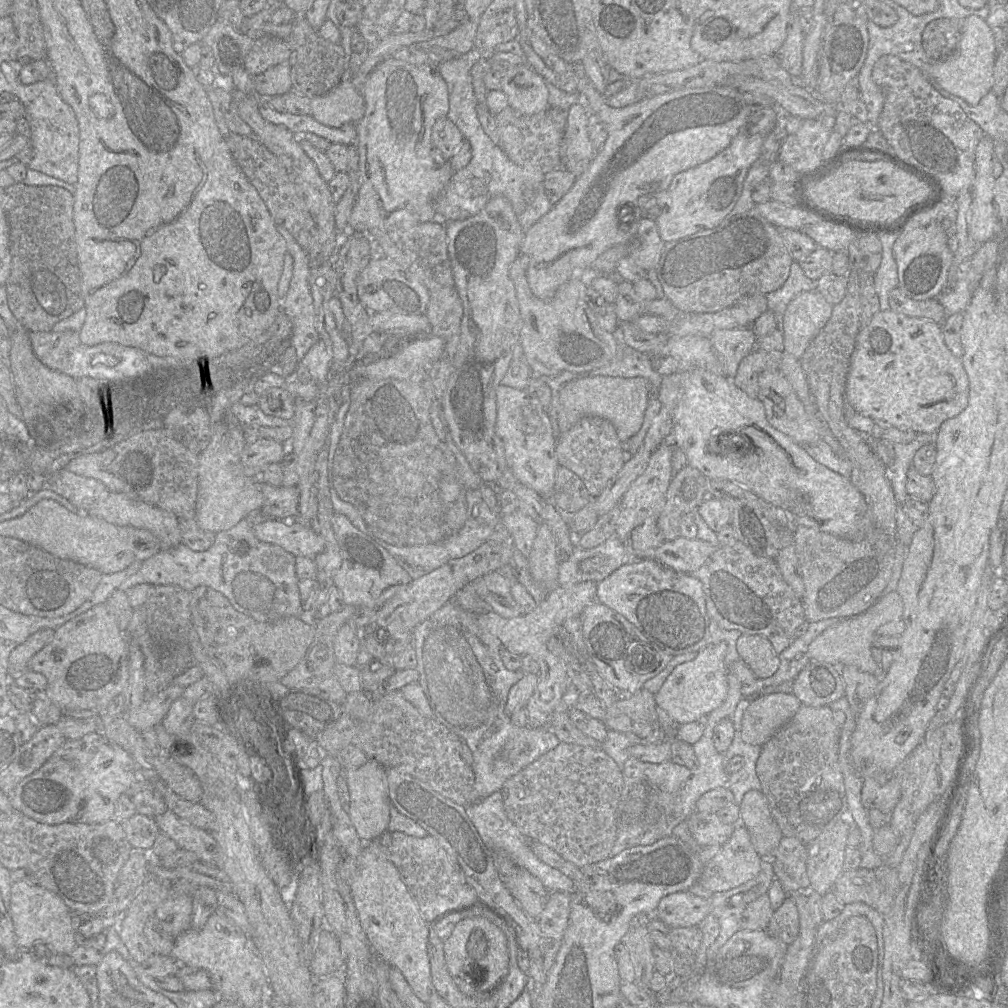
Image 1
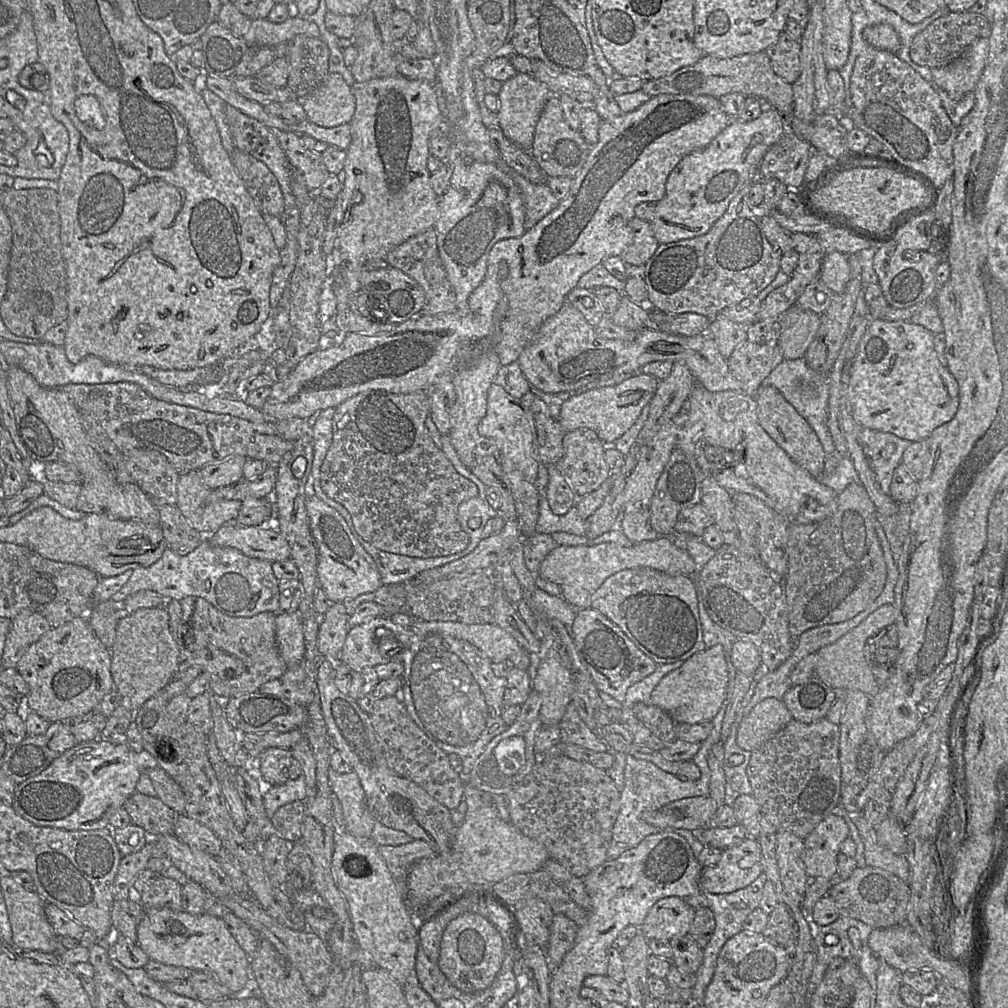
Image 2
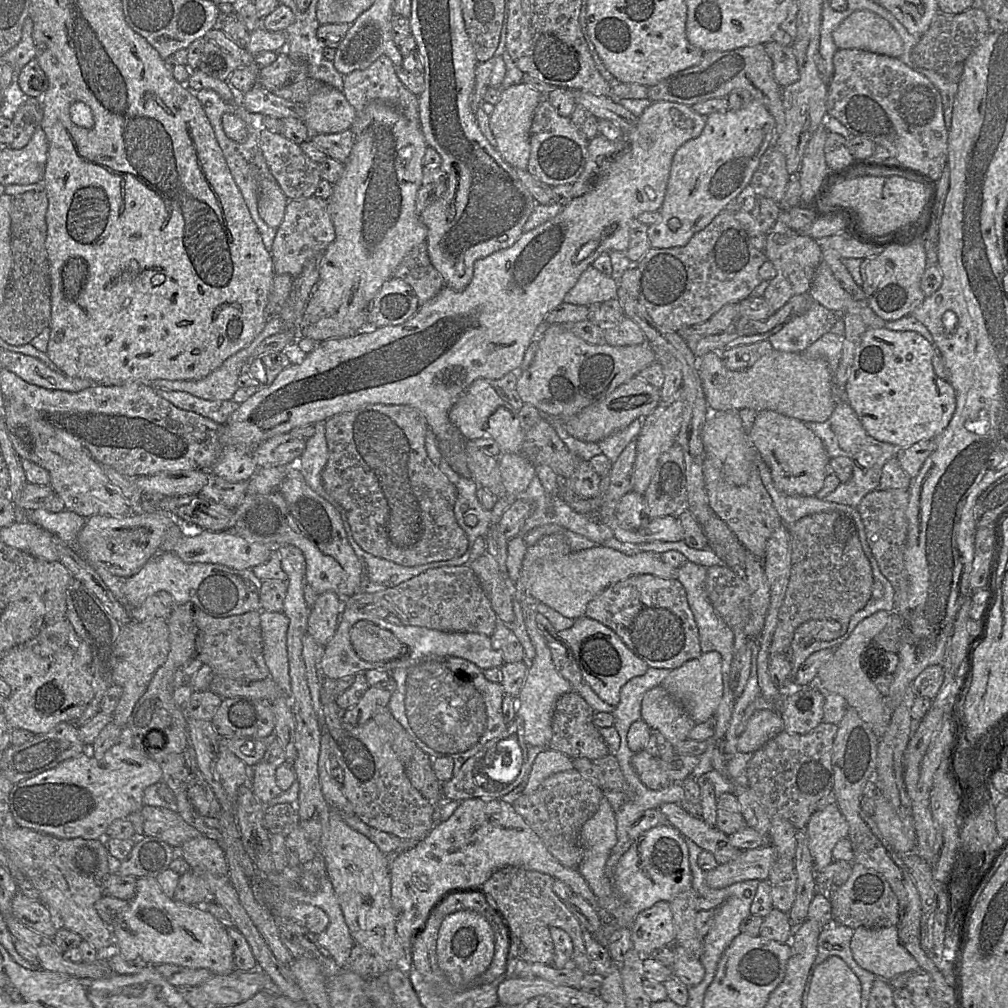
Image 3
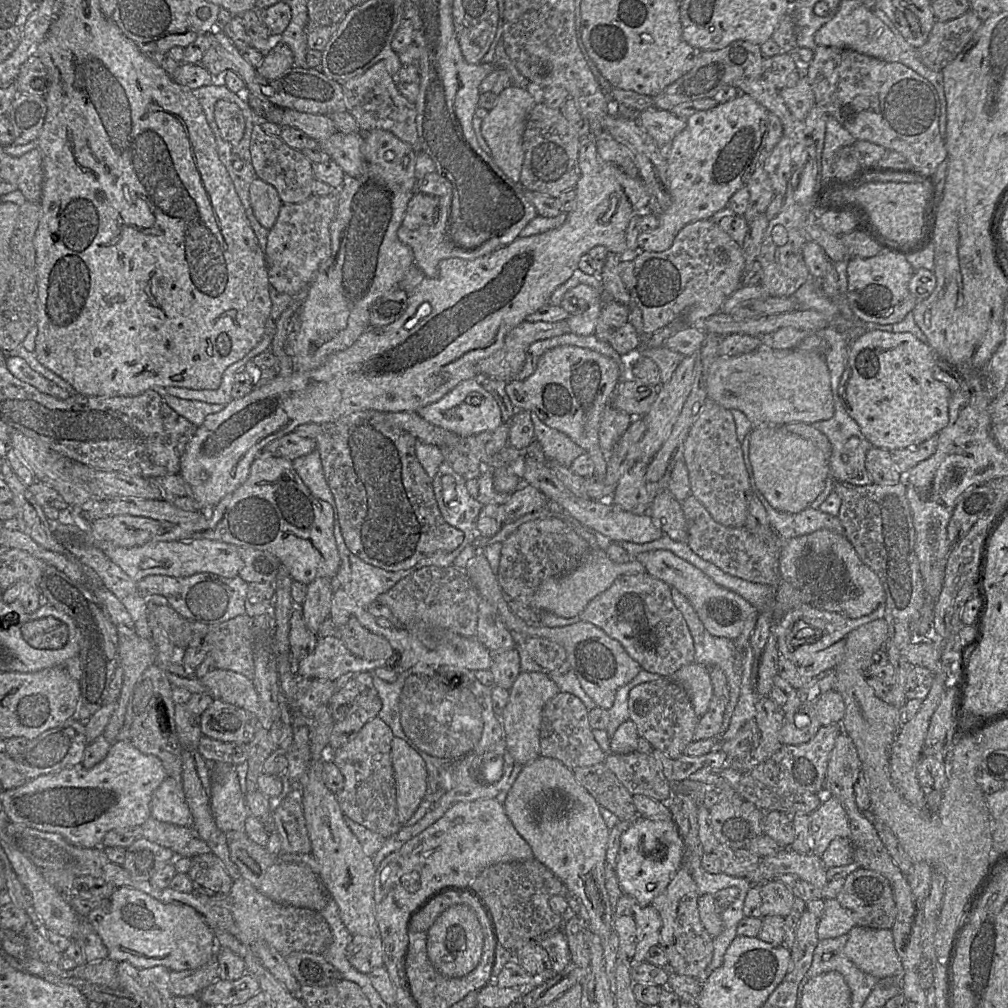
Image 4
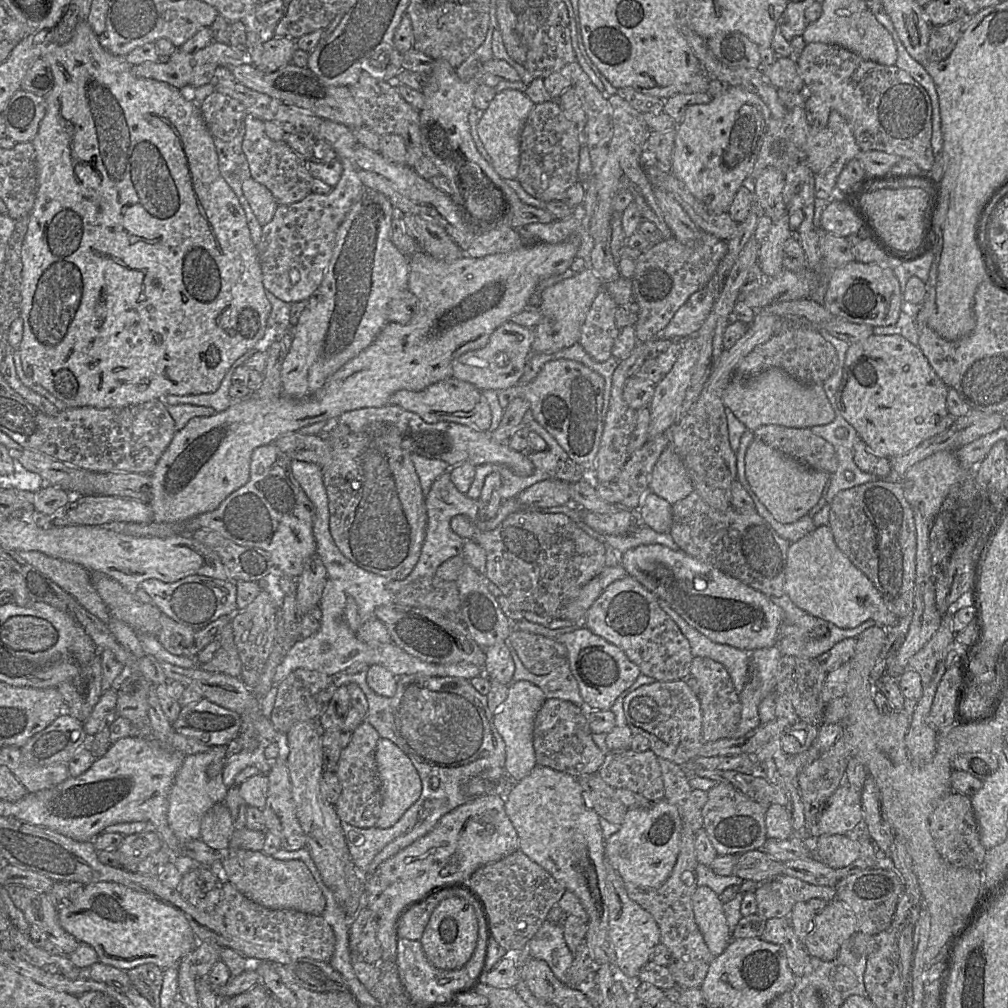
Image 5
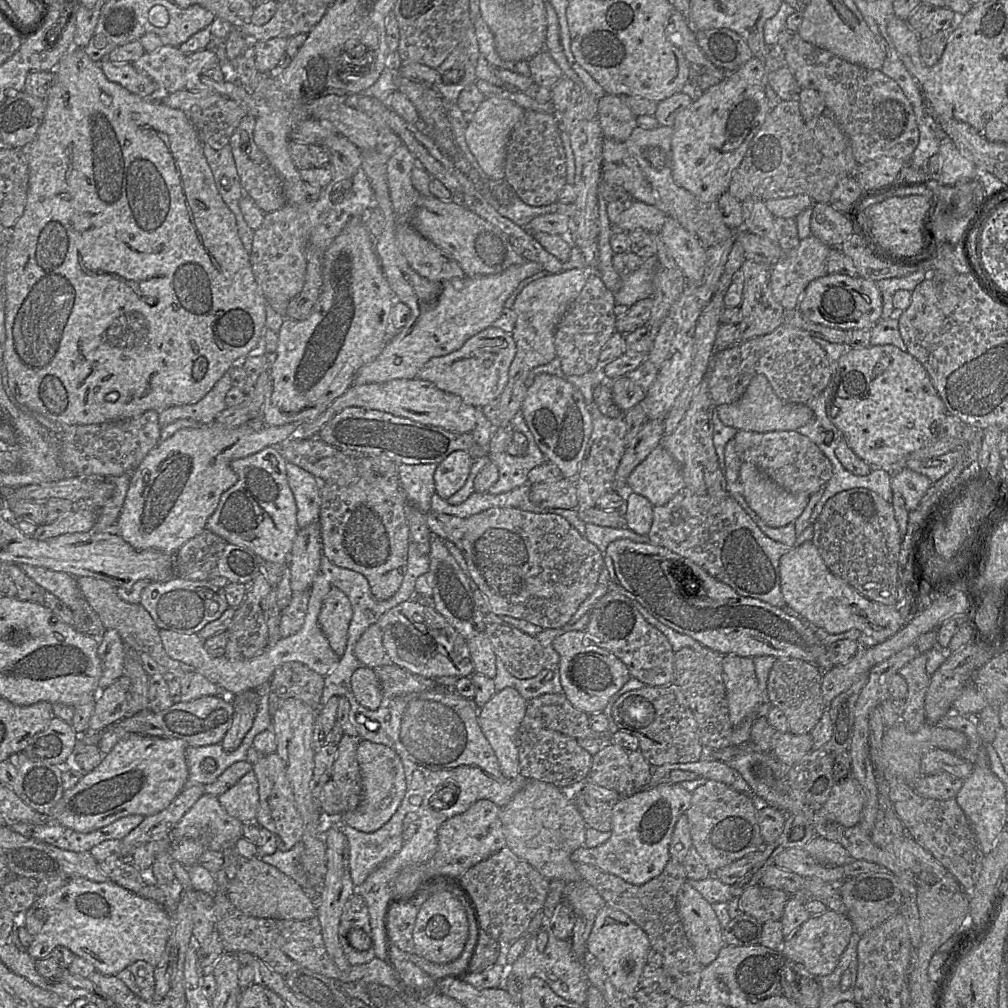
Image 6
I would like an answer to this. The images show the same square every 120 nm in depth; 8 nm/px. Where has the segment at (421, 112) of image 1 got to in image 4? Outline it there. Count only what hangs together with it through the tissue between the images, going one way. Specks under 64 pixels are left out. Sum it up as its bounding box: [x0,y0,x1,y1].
[292,130,417,371]

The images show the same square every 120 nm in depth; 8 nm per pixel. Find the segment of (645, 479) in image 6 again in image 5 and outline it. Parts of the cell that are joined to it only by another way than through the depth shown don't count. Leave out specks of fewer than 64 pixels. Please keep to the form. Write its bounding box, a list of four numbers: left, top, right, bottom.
[649,446,693,505]

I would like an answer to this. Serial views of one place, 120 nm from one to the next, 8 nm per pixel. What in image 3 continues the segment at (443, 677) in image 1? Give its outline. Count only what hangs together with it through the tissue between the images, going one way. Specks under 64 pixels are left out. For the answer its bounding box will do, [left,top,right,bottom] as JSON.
[388,656,506,774]

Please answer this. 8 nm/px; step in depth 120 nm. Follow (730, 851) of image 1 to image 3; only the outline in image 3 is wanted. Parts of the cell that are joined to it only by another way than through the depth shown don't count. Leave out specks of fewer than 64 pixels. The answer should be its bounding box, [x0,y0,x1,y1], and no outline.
[706,843,776,889]

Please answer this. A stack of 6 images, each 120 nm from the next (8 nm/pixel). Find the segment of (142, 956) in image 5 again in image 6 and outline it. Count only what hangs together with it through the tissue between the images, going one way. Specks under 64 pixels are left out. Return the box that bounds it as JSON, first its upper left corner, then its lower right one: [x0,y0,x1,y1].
[25,878,173,976]

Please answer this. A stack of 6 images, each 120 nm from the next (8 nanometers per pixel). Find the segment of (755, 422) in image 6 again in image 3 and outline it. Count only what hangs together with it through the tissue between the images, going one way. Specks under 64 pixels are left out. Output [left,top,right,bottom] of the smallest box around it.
[698,349,836,423]

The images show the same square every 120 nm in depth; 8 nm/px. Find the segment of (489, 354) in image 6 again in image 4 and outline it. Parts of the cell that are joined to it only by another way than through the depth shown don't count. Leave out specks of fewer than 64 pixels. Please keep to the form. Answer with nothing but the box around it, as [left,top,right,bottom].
[478,320,569,382]

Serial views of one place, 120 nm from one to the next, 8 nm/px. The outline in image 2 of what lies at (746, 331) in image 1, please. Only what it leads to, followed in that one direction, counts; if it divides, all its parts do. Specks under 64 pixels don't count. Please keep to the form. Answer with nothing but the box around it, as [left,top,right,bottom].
[708,316,747,360]

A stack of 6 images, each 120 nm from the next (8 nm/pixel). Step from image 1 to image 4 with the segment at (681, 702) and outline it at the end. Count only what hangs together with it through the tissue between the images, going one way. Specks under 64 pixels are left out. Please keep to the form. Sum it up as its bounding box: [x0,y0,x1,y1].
[670,662,713,718]

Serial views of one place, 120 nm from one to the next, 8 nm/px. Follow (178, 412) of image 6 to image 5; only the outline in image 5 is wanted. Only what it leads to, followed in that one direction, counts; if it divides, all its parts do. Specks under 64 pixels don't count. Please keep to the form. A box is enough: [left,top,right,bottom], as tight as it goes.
[160,349,260,413]

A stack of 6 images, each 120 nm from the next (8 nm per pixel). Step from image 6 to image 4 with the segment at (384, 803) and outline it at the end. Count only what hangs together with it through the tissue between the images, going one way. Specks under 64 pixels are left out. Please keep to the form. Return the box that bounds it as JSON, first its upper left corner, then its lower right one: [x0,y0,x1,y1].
[391,737,428,825]

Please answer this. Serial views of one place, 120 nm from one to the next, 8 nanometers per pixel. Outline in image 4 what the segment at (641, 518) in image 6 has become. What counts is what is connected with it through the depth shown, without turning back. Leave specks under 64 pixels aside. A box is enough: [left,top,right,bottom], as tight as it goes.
[648,491,688,543]

